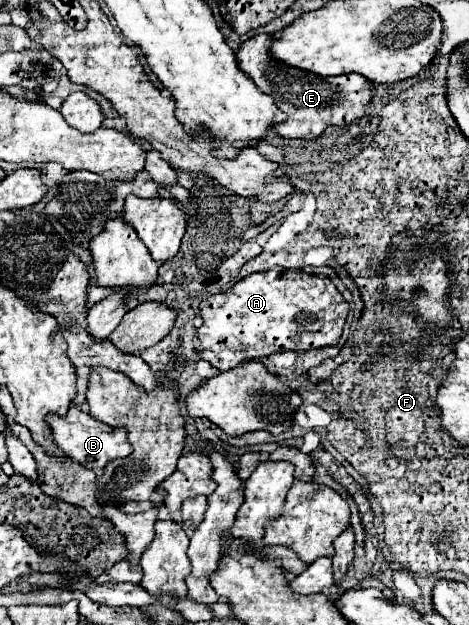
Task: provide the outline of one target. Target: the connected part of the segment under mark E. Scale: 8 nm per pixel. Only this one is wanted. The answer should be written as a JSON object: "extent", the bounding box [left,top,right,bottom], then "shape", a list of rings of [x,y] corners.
{"extent":[236,34,372,140],"shape":[[[258,34],[254,38],[248,38],[240,44],[236,50],[236,58],[240,64],[240,70],[246,72],[262,90],[264,94],[272,94],[276,106],[288,114],[286,122],[280,122],[274,126],[274,130],[284,138],[304,138],[312,140],[324,132],[326,126],[348,126],[350,122],[364,116],[366,104],[372,98],[370,96],[370,82],[366,82],[360,74],[342,74],[336,78],[318,76],[312,72],[302,72],[298,68],[290,68],[274,58],[270,54],[274,38],[270,34]]]}

